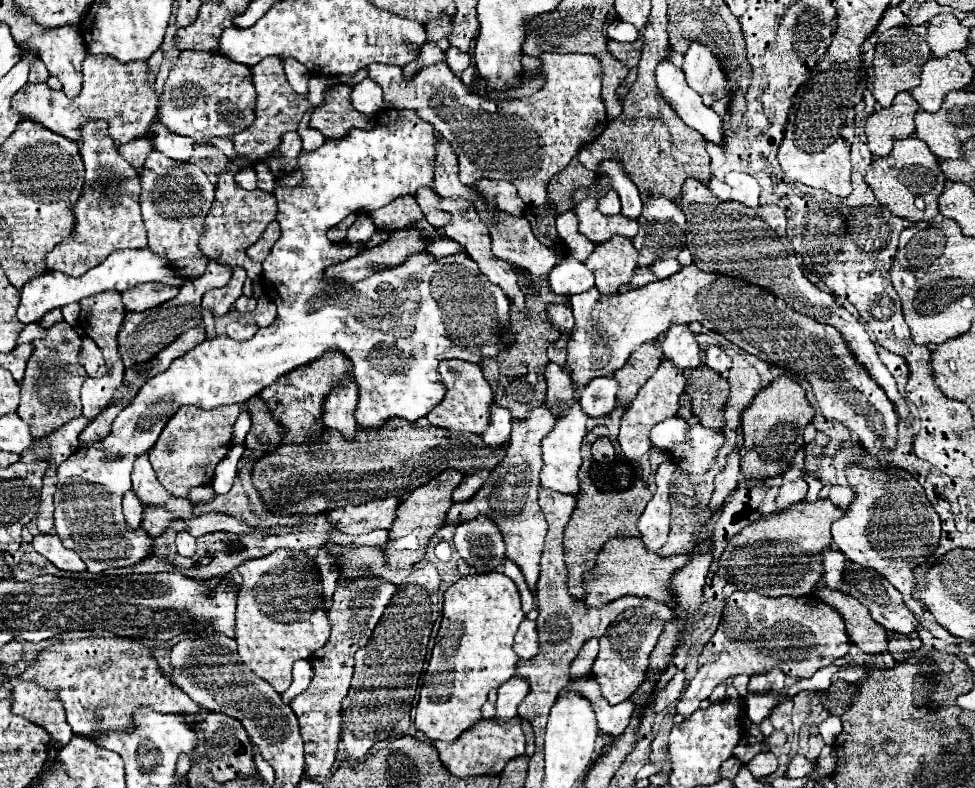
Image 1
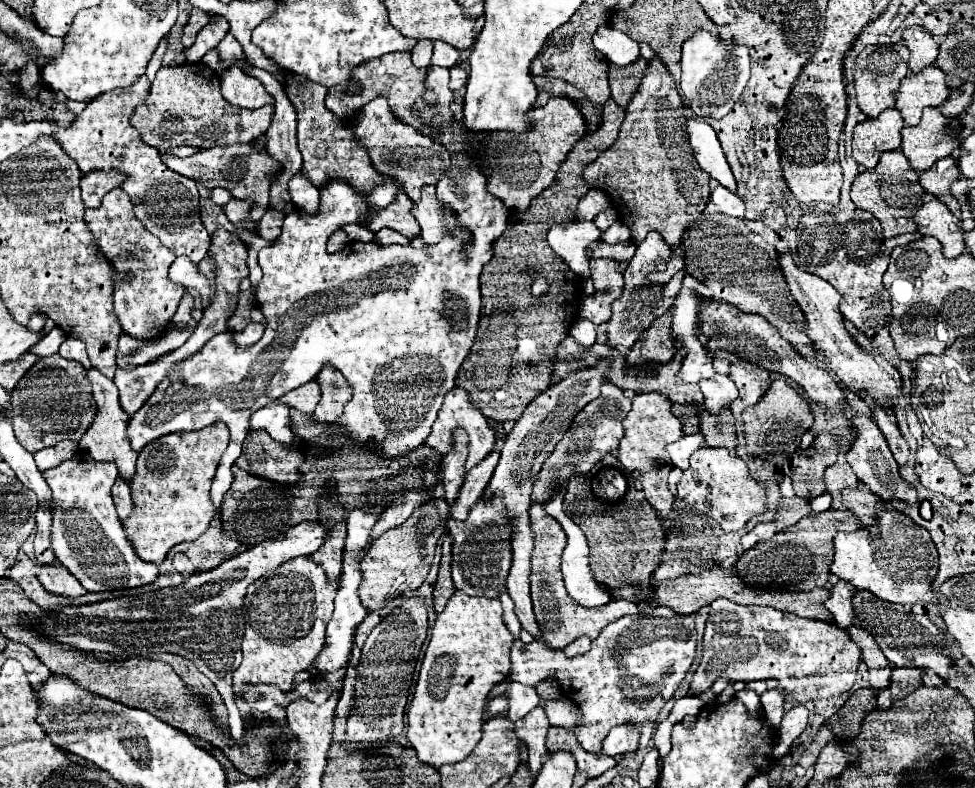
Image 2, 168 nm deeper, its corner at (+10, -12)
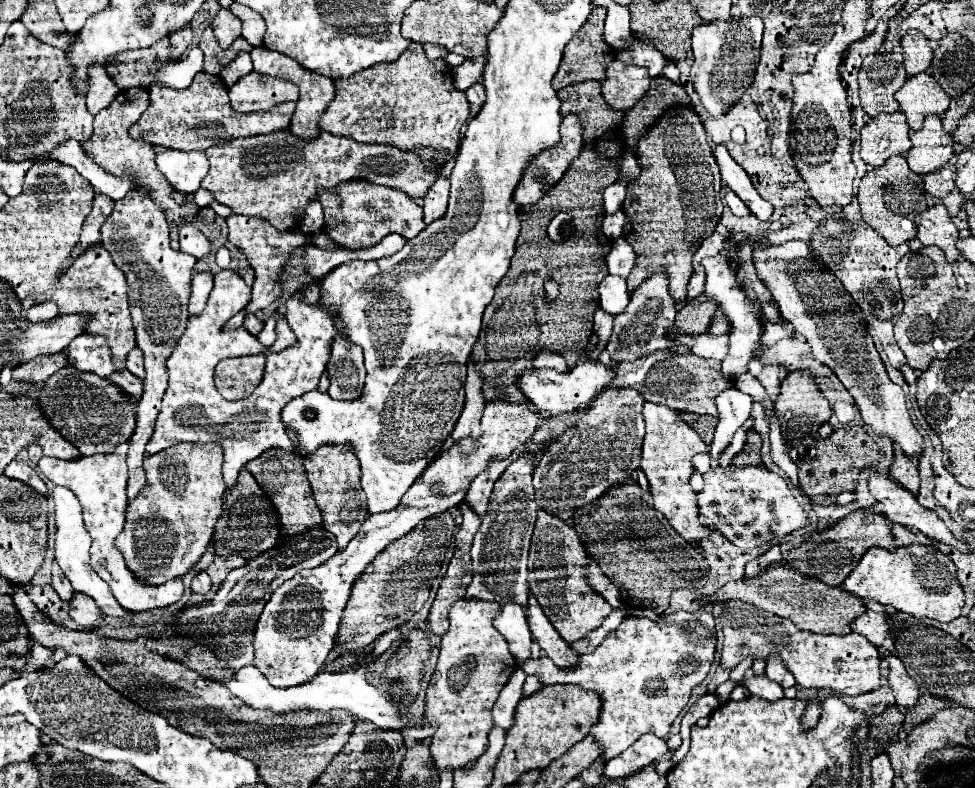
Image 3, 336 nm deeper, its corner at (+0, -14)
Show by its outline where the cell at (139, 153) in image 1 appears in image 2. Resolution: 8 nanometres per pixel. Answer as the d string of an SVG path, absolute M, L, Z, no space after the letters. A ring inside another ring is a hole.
M94 171L94 173L86 173L80 181L80 189L82 189L82 201L86 207L98 207L102 197L106 193L110 193L112 189L120 187L122 179L126 179L126 175L122 171Z

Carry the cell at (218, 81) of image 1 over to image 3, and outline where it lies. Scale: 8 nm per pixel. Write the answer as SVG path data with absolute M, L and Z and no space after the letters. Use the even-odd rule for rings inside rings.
M200 71L188 89L172 89L166 85L150 85L150 105L142 113L136 125L130 127L132 139L144 139L152 145L162 145L168 149L180 151L206 151L212 145L226 143L236 137L250 137L258 133L270 133L276 129L286 129L290 125L296 103L276 105L268 111L260 111L256 115L240 115L232 111L228 99L228 87L216 75L208 75Z

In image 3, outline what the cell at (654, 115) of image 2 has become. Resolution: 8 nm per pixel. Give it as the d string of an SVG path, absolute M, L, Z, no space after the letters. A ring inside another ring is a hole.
M672 107L638 143L638 161L642 167L642 175L628 185L628 193L624 199L626 225L622 237L632 245L636 253L636 265L628 275L628 291L632 293L648 275L656 271L668 271L668 291L674 303L686 301L686 285L694 273L692 257L696 249L702 245L702 239L710 237L722 217L722 197L720 197L720 171L716 159L710 151L708 137L702 121L698 119L692 107Z

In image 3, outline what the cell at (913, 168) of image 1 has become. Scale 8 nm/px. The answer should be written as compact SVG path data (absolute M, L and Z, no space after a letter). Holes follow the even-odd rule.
M892 155L882 167L872 169L862 177L858 201L864 221L878 231L878 235L884 237L890 247L898 247L916 237L914 217L928 207L924 195L926 191L922 177L908 169L908 163L902 155Z

